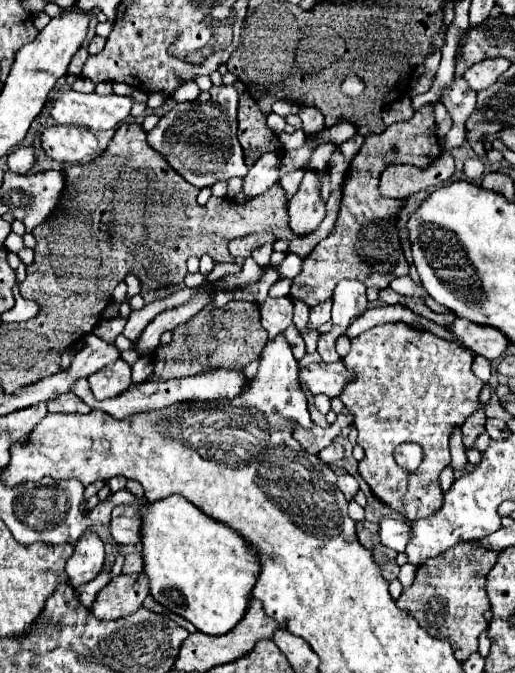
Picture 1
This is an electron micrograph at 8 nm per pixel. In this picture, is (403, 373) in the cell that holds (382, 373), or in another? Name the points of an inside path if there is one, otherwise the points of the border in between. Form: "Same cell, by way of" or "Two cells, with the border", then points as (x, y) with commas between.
Same cell, by way of (391, 384)

